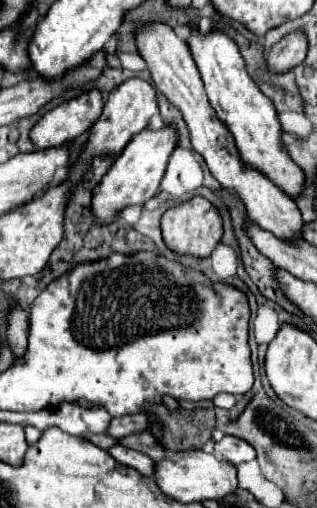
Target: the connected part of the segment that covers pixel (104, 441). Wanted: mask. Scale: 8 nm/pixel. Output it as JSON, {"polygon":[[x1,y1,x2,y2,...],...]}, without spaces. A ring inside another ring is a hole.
{"polygon":[[92,434,92,436,86,436,90,442,94,442,96,446,108,450,110,446,114,446,118,442,118,438,112,438,112,436,106,436,106,434],[114,442,114,444,112,444]]}

